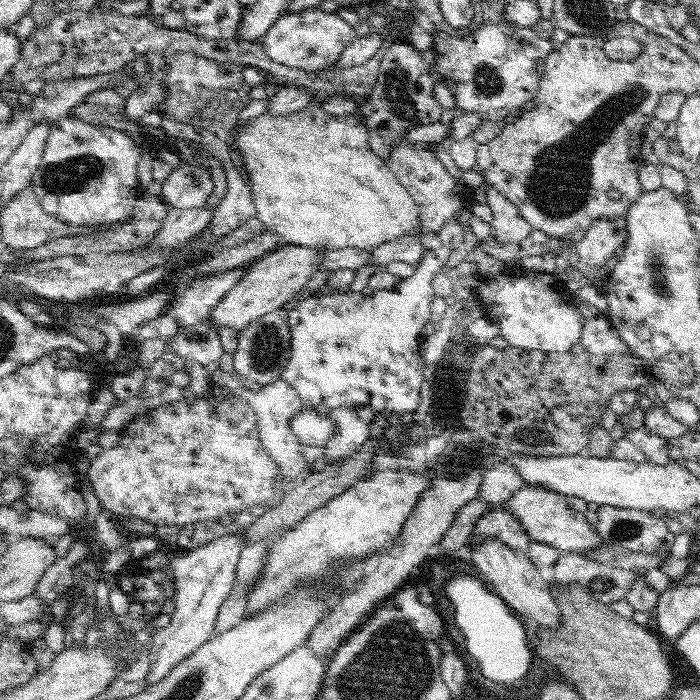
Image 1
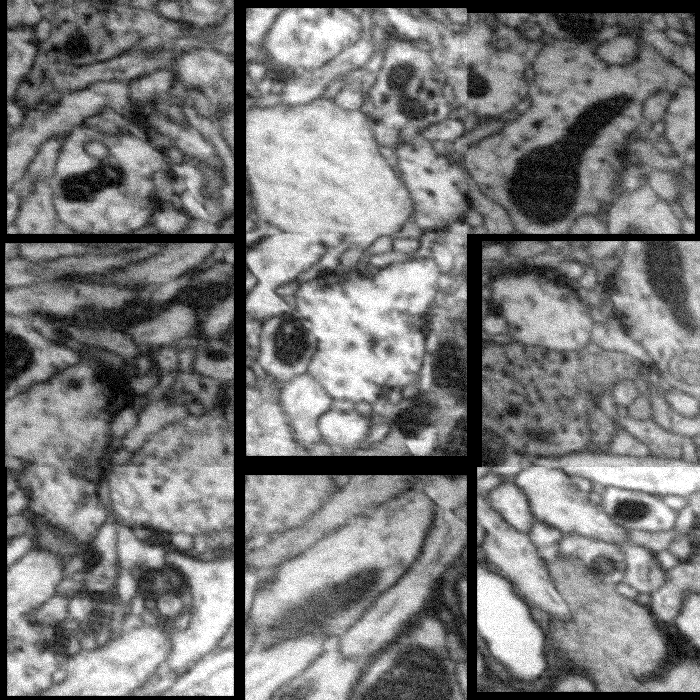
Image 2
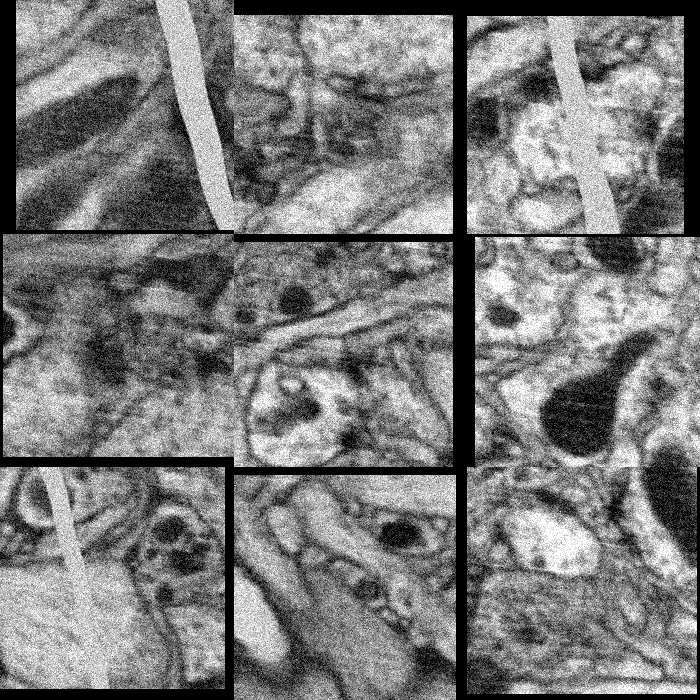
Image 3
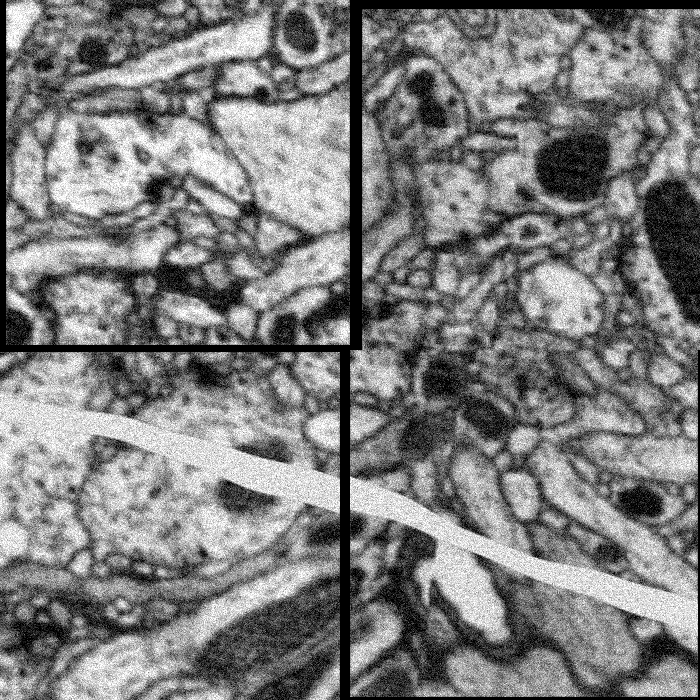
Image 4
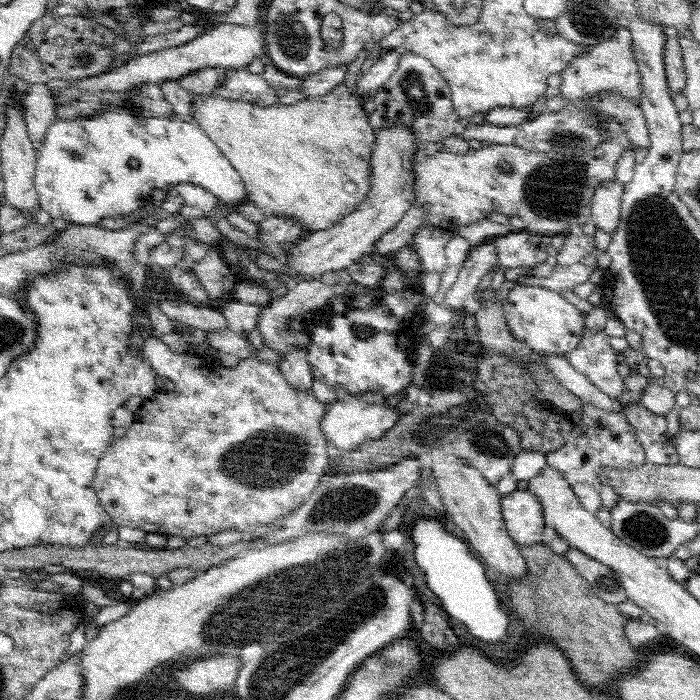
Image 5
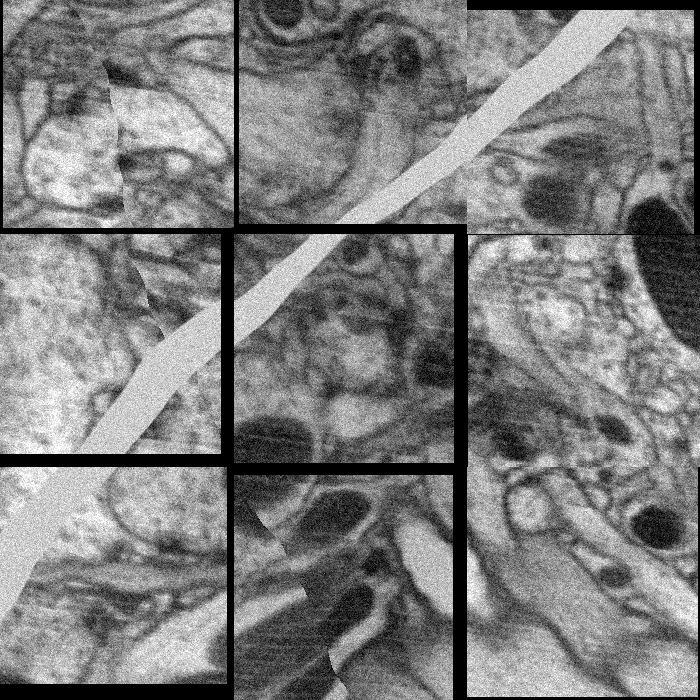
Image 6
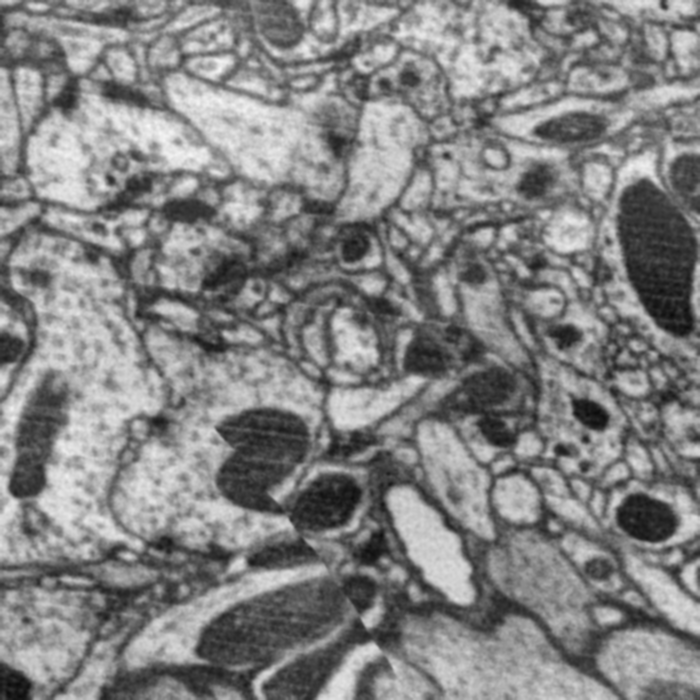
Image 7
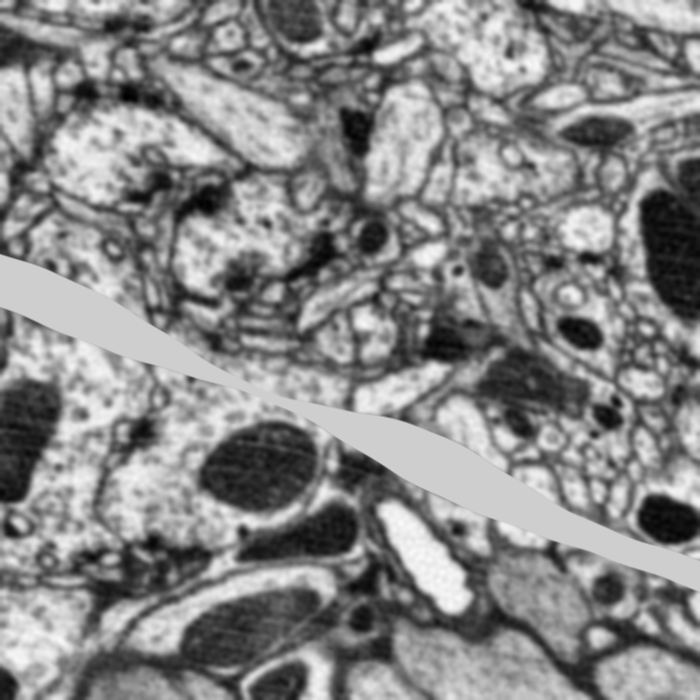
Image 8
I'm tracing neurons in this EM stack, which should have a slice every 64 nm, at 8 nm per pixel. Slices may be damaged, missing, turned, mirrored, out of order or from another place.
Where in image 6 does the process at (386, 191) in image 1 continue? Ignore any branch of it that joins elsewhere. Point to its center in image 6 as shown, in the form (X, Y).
(302, 124)

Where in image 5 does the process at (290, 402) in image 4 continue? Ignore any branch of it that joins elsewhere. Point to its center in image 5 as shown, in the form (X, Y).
(296, 366)

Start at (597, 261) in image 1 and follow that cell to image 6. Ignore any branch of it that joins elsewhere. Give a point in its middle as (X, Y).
(608, 200)

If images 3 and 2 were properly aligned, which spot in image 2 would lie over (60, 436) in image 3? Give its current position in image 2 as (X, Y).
(80, 463)

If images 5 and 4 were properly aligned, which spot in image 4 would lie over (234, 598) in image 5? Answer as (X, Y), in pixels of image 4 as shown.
(216, 635)

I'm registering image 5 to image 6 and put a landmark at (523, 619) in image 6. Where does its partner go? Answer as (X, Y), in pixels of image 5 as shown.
(528, 634)

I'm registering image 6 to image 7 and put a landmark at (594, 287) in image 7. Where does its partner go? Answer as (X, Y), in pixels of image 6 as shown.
(612, 298)

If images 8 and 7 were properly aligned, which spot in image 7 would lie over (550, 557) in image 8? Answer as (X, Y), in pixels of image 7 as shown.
(545, 530)

